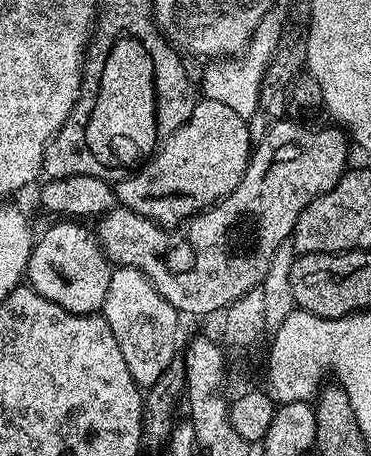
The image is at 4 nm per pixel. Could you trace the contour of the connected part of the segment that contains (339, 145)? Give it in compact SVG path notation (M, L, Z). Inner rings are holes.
M290 118L276 120L267 128L269 130L264 134L263 141L260 144L258 141L254 145L251 161L248 162L247 169L239 185L224 200L218 200L217 203L204 208L202 212L198 212L198 214L191 216L188 220L182 221L178 226L167 227L162 224L156 224L155 221L122 206L109 210L103 216L98 217L97 220L97 224L99 224L99 228L97 227L97 239L103 248L103 253L111 261L112 265L120 268L141 270L141 274L145 274L145 278L149 278L149 282L157 290L157 294L161 294L161 298L165 298L165 302L172 304L181 314L192 312L195 316L206 318L212 316L217 310L228 308L233 302L237 302L237 298L241 298L249 290L262 285L265 274L269 270L269 262L273 262L273 254L277 254L277 246L290 241L291 233L295 230L295 223L301 214L301 210L305 210L305 206L309 206L309 202L313 202L313 198L333 190L333 186L337 186L337 182L342 178L344 172L348 171L347 144L349 145L349 137L346 131L339 126L319 129L311 127L315 126L308 126L306 123L296 122Z

